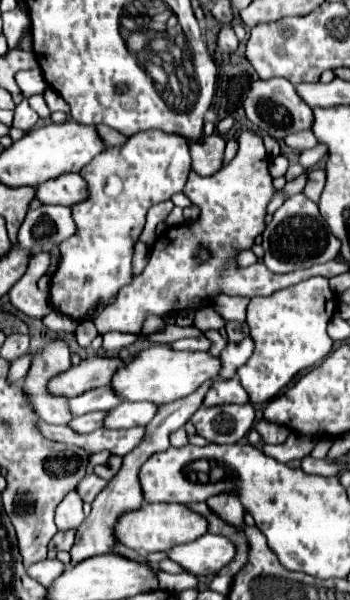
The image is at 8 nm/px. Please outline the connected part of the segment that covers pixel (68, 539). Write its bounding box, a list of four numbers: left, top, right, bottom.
[48,531,76,551]

